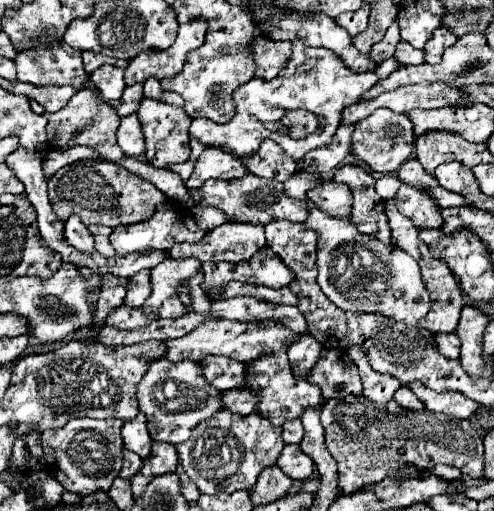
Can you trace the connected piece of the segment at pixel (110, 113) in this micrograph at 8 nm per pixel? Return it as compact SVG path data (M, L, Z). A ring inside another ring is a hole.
M80 89L68 103L66 107L62 107L62 111L58 113L50 113L46 115L48 117L48 127L46 127L46 133L48 133L48 145L52 149L60 149L62 145L68 145L68 147L74 147L74 145L88 145L92 149L96 149L104 159L108 161L118 161L124 157L122 149L118 147L118 141L116 141L116 129L118 129L118 123L120 123L120 117L118 113L108 107L106 103L98 103L98 97L94 95L94 91L90 89ZM74 131L80 131L78 137L74 137Z

